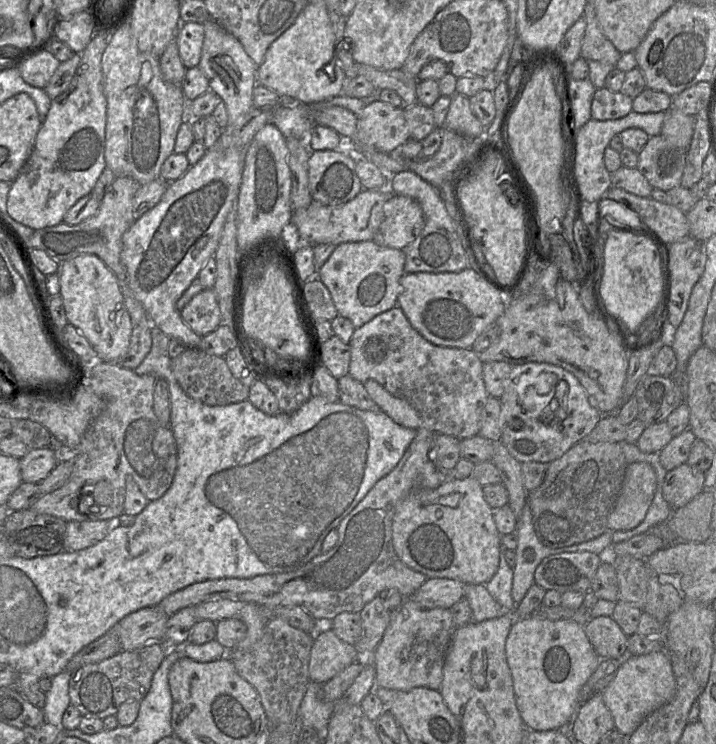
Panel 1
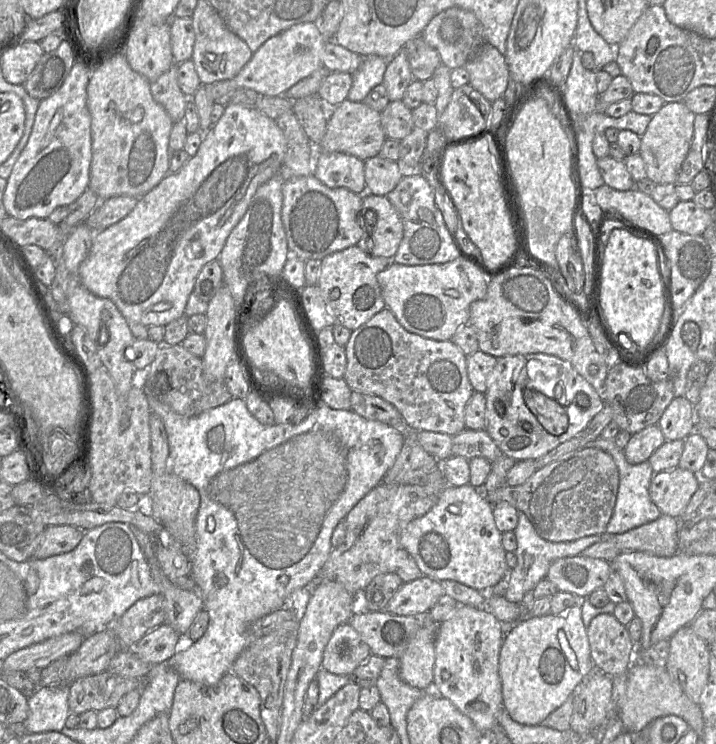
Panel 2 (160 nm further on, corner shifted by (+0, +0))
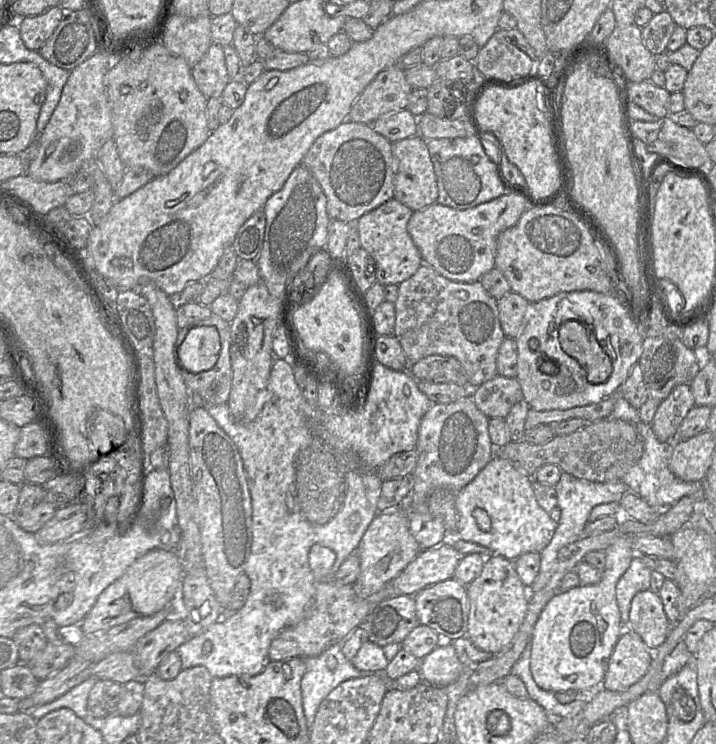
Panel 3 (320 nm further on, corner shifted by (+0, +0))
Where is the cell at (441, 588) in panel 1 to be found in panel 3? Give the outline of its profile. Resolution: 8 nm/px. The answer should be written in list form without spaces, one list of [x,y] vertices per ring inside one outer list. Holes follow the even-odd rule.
[[[401,594],[378,602],[359,626],[368,633],[368,640],[383,647],[391,643],[402,643],[418,624],[414,595]]]

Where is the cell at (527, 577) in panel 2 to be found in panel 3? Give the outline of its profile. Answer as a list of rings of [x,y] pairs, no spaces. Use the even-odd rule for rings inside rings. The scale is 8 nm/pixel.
[[[488,554],[479,575],[467,585],[469,599],[466,636],[479,649],[490,653],[500,651],[519,631],[528,609],[530,592],[520,580],[514,561]]]

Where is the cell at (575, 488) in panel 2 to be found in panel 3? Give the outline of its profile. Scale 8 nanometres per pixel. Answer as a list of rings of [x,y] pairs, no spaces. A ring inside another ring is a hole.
[[[495,453],[493,458],[466,484],[455,497],[458,514],[457,534],[464,541],[473,542],[488,552],[514,561],[527,552],[541,552],[552,539],[557,522],[538,504],[533,487],[533,477],[527,476],[510,461]]]

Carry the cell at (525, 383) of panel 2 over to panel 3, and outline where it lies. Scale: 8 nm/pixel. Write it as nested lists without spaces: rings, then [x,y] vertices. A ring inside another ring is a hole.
[[[498,374],[474,388],[472,399],[477,408],[490,419],[505,419],[512,406],[523,399],[523,395],[515,377]]]

